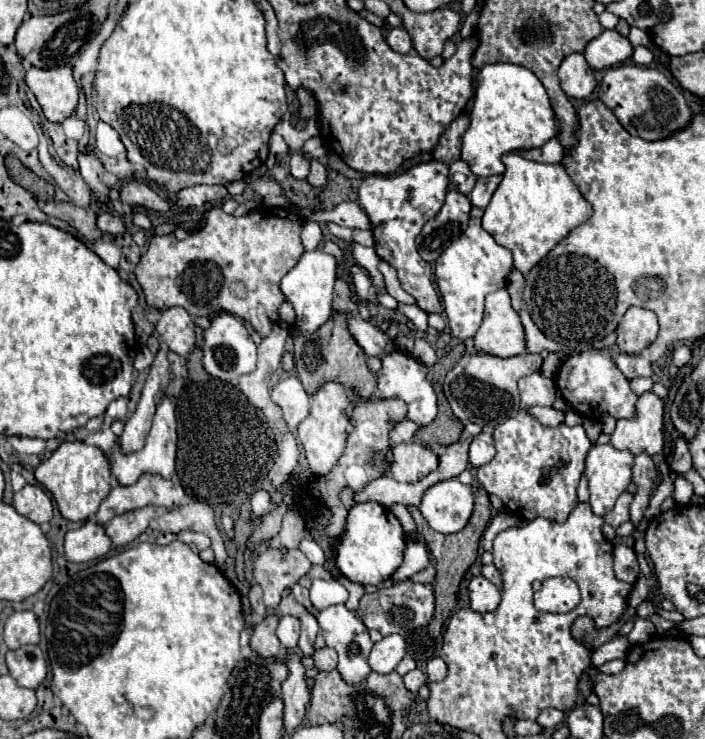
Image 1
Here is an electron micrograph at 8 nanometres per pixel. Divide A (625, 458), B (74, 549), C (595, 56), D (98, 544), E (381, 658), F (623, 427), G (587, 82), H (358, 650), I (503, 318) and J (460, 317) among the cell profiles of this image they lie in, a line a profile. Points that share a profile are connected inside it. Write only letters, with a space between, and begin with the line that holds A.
A
B D
C
E
F
G
H
I
J

